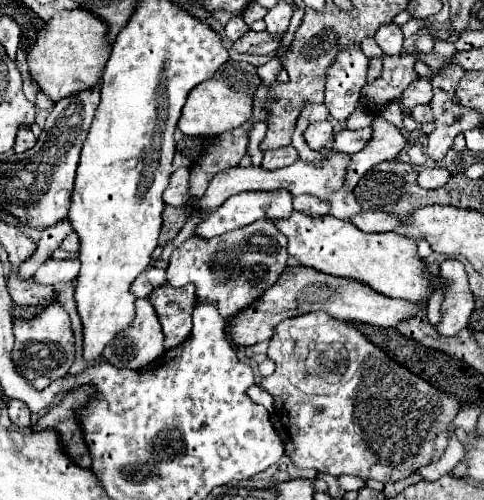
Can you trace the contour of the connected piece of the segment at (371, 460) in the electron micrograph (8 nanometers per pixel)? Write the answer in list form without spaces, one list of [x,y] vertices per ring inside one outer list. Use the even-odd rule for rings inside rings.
[[[324,311],[284,319],[274,329],[268,357],[276,363],[276,371],[270,377],[262,377],[260,387],[274,397],[276,415],[294,443],[294,455],[290,459],[296,467],[316,469],[318,473],[336,477],[358,475],[390,483],[406,479],[420,467],[438,461],[446,451],[448,429],[460,409],[458,401],[392,361],[356,327]]]

